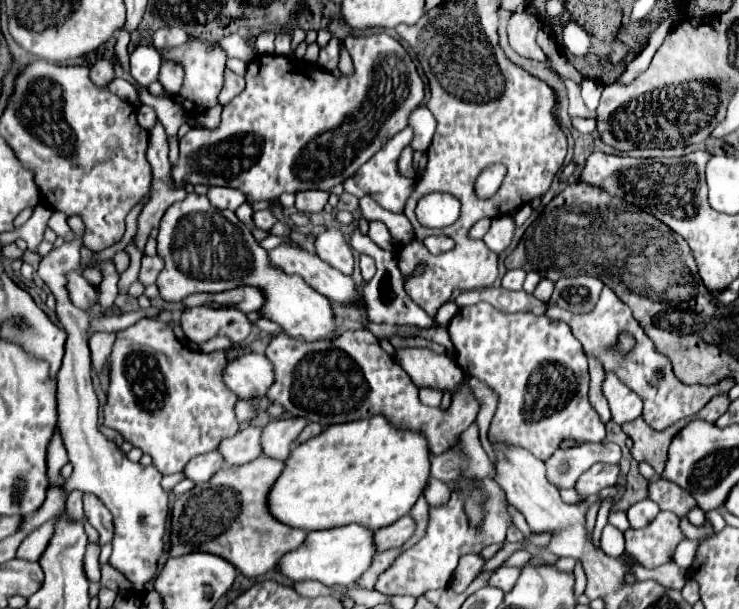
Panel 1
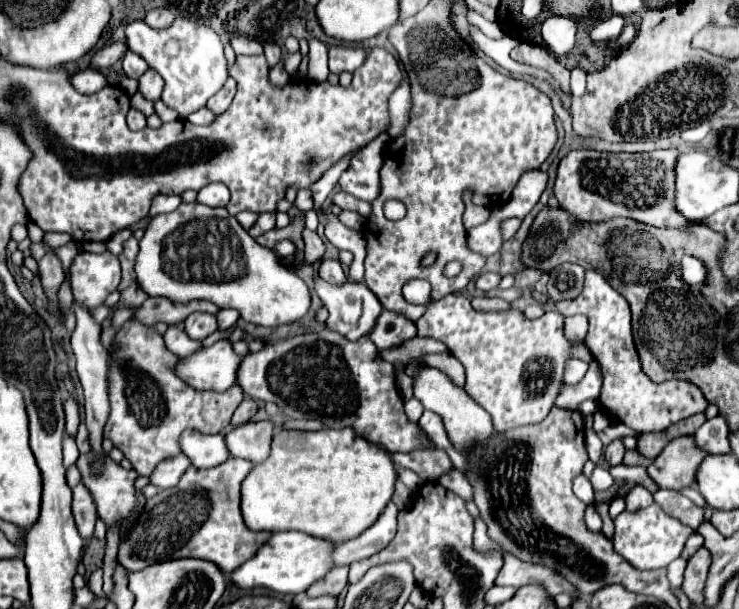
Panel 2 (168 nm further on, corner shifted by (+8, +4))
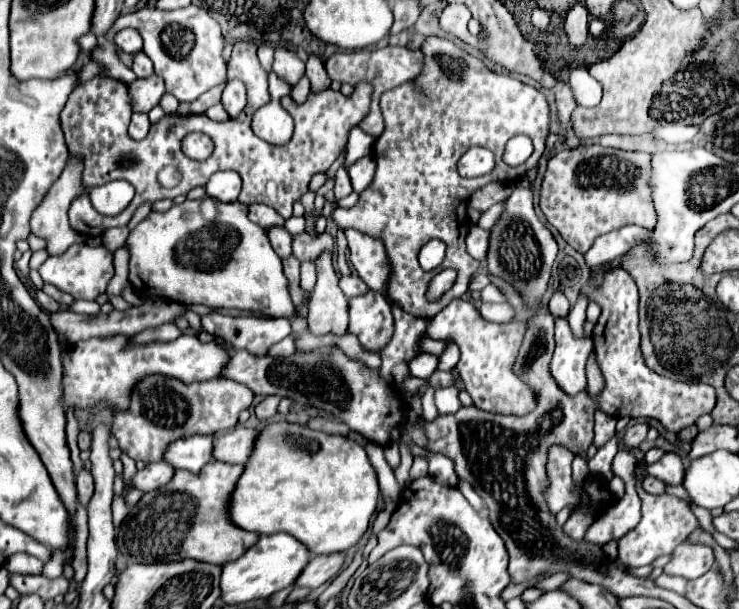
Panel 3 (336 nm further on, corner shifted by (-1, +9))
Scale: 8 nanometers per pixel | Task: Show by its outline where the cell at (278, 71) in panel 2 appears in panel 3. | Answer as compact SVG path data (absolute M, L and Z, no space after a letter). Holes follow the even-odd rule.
M269 73L269 93L273 101L279 101L281 97L291 93L291 87L287 87L287 83L283 83L275 73Z

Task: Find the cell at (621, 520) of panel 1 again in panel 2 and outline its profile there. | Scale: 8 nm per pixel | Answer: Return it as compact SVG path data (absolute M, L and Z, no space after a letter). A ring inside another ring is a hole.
M588 504L588 506L586 506L584 520L586 520L586 526L588 526L588 530L594 530L594 532L598 532L598 530L602 528L602 518L600 518L600 514L596 512L596 508L594 508L592 504Z

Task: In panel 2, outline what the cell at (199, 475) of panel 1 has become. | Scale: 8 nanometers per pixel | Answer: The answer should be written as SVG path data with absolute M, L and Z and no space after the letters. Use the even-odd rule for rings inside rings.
M174 456L170 460L162 460L162 464L158 464L154 468L154 472L150 474L150 484L158 486L158 488L170 488L174 484L178 484L178 476L182 476L182 472L190 466L190 462L186 460L186 456Z

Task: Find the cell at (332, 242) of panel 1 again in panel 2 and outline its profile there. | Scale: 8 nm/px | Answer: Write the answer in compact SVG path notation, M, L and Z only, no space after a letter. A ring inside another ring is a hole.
M322 260L320 268L318 268L318 274L320 274L322 280L326 280L330 284L338 284L338 286L346 284L346 280L348 280L338 260Z

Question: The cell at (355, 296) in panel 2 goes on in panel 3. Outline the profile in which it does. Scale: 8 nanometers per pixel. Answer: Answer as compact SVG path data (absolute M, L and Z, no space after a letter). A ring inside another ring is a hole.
M367 291L349 299L349 333L353 333L359 343L377 353L393 335L393 311L387 297L377 291L377 307L375 291Z

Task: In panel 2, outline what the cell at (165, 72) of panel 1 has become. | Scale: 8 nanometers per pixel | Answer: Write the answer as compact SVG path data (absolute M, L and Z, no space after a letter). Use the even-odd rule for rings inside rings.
M146 70L142 78L138 78L138 92L146 98L146 100L160 100L160 92L162 92L162 76L158 76L154 70Z

